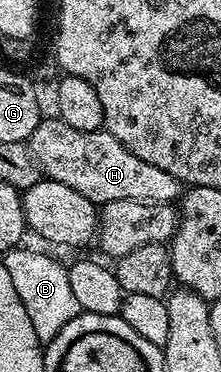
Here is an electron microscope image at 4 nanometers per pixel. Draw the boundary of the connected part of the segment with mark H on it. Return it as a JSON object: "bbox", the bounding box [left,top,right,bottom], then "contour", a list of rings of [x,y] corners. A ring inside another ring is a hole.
{"bbox":[30,118,184,206],"contour":[[[43,118],[32,130],[30,153],[43,177],[56,182],[64,182],[64,186],[72,186],[76,194],[84,194],[96,206],[116,202],[117,200],[135,200],[145,204],[169,204],[181,197],[184,186],[168,170],[160,170],[160,166],[152,166],[152,162],[144,162],[144,158],[136,158],[132,150],[128,150],[112,134],[105,130],[85,132],[74,130],[68,122],[57,118]]]}

